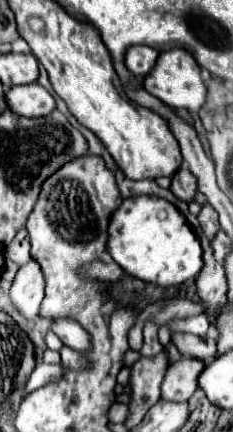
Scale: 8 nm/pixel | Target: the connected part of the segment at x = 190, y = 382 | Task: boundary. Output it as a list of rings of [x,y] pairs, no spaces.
[[[181,358],[173,362],[161,384],[161,398],[171,402],[187,402],[197,390],[197,378],[205,362],[197,358]]]

